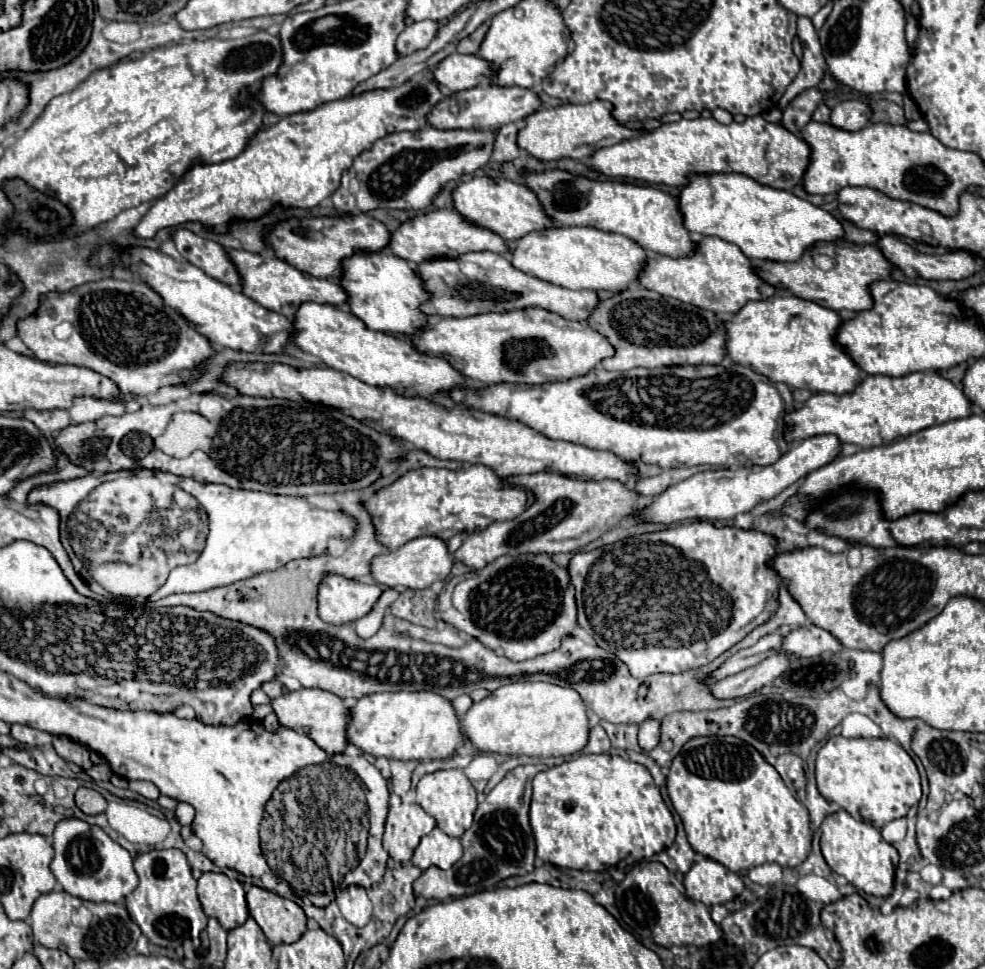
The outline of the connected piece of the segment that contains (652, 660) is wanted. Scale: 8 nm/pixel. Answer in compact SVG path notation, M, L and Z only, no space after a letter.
M697 520L691 524L681 524L675 528L661 530L661 532L631 536L621 542L615 542L615 544L609 544L603 548L595 548L591 552L577 552L569 560L567 572L571 576L571 584L575 586L575 592L577 592L575 602L577 602L577 612L579 612L579 616L577 616L579 626L593 634L597 646L601 646L607 652L613 652L619 660L623 660L627 664L631 676L635 676L635 678L645 678L645 676L657 674L657 672L685 672L689 668L699 668L699 666L713 662L725 650L729 650L739 640L743 640L753 628L761 626L771 616L771 612L777 608L777 586L781 580L775 574L775 570L769 568L769 560L777 552L775 538L769 534L763 534L763 532L755 532L755 530L751 530L751 534L747 534L747 532L749 530L741 530L737 526L715 528L709 522Z

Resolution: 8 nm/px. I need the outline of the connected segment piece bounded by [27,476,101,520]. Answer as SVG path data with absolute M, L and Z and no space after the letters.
M83 476L67 482L53 482L43 486L33 486L27 494L29 504L47 504L55 508L61 520L67 520L73 508L99 484L99 476Z

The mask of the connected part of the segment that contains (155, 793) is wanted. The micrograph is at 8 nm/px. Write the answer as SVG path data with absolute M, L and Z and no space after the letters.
M129 782L129 788L133 790L133 792L139 792L141 796L145 796L145 798L149 798L149 800L157 800L159 798L159 790L155 788L155 784L151 784L151 782Z

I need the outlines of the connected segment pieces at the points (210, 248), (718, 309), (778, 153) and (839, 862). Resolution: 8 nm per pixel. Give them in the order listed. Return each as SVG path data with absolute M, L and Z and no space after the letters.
M185 228L173 230L171 238L175 242L175 248L187 262L201 268L205 274L209 274L211 278L215 278L227 286L233 286L233 288L241 286L241 278L239 278L233 262L227 258L227 252L223 246L219 246L217 242L213 242L209 238L197 236Z
M705 236L697 242L697 250L691 256L671 258L671 256L649 256L647 264L641 268L639 286L659 292L661 296L671 296L693 304L715 314L735 314L749 300L767 300L777 290L753 272L751 260L735 246L715 236Z
M761 116L747 118L745 122L731 122L729 126L719 124L715 118L695 118L695 120L685 120L681 118L679 122L663 124L661 128L653 132L645 132L639 138L633 140L623 140L615 146L607 146L597 150L591 156L591 166L607 176L623 176L623 178L635 178L651 184L667 184L667 186L683 186L687 184L687 174L715 174L715 172L739 172L747 174L753 180L775 186L781 190L789 190L795 184L803 180L803 174L809 166L811 160L811 148L809 144L795 132L787 130L783 124L773 124L767 122Z
M839 810L827 816L820 829L821 852L825 856L825 862L835 874L845 876L849 884L853 884L855 888L871 896L887 898L893 892L893 880L895 880L893 858L899 858L899 856L897 856L897 850L881 838L881 832L877 828L873 828L863 820L853 818L845 810Z

